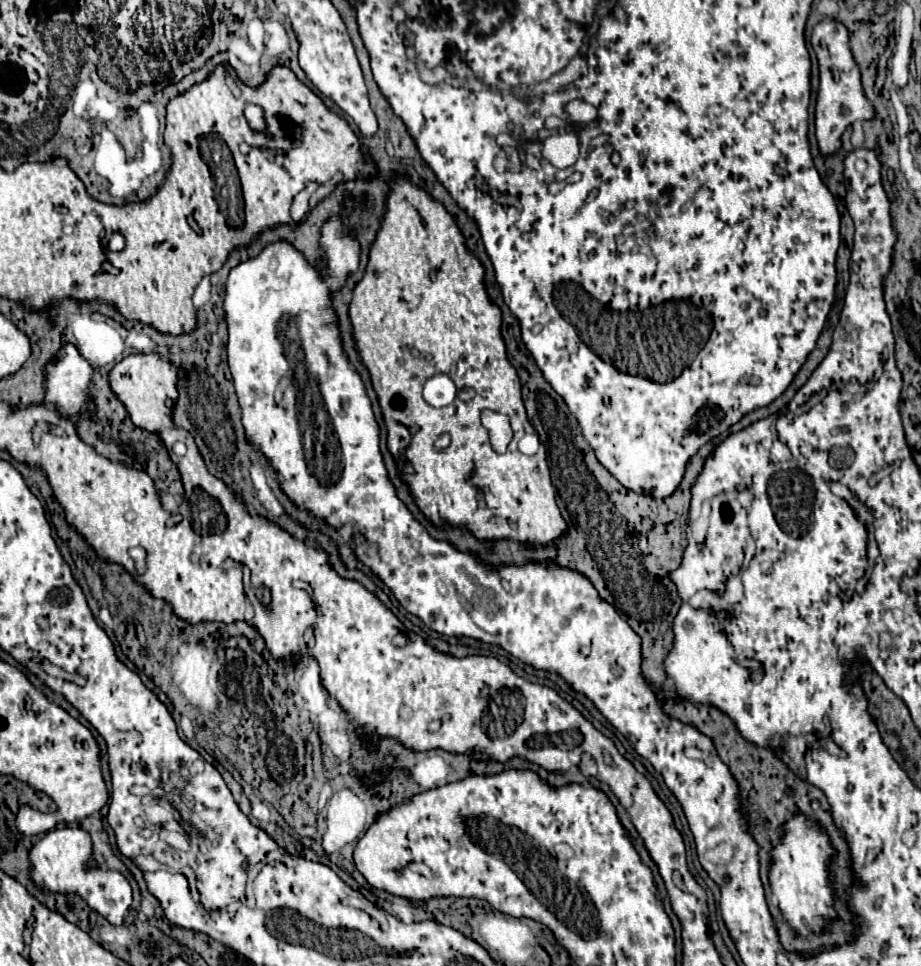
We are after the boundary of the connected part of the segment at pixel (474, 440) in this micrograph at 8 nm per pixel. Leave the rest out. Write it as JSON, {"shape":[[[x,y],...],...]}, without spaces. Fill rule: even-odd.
{"shape":[[[394,175],[390,179],[386,213],[370,247],[364,277],[354,287],[350,313],[356,351],[360,353],[364,365],[370,367],[376,395],[380,397],[382,393],[388,451],[392,457],[400,459],[400,465],[404,465],[404,459],[408,461],[412,471],[400,471],[400,479],[408,485],[410,495],[424,517],[432,525],[440,527],[468,527],[468,531],[480,541],[512,539],[524,545],[524,549],[548,547],[556,537],[564,537],[564,533],[568,533],[568,525],[564,525],[564,517],[560,517],[560,509],[556,505],[546,449],[540,447],[536,455],[522,455],[518,451],[518,441],[526,433],[534,433],[534,429],[526,419],[520,379],[508,361],[506,345],[500,333],[502,311],[496,303],[492,303],[484,287],[484,265],[466,247],[462,231],[444,205],[414,185],[408,175]],[[436,373],[450,375],[458,389],[474,387],[474,399],[468,403],[454,399],[452,405],[442,409],[428,405],[422,399],[422,385]],[[482,409],[496,409],[498,413],[508,413],[510,417],[514,439],[504,455],[498,455],[490,445],[488,429],[480,423]],[[444,433],[450,435],[450,445],[438,453],[434,443]],[[494,515],[498,517],[498,523],[492,521]]]}

